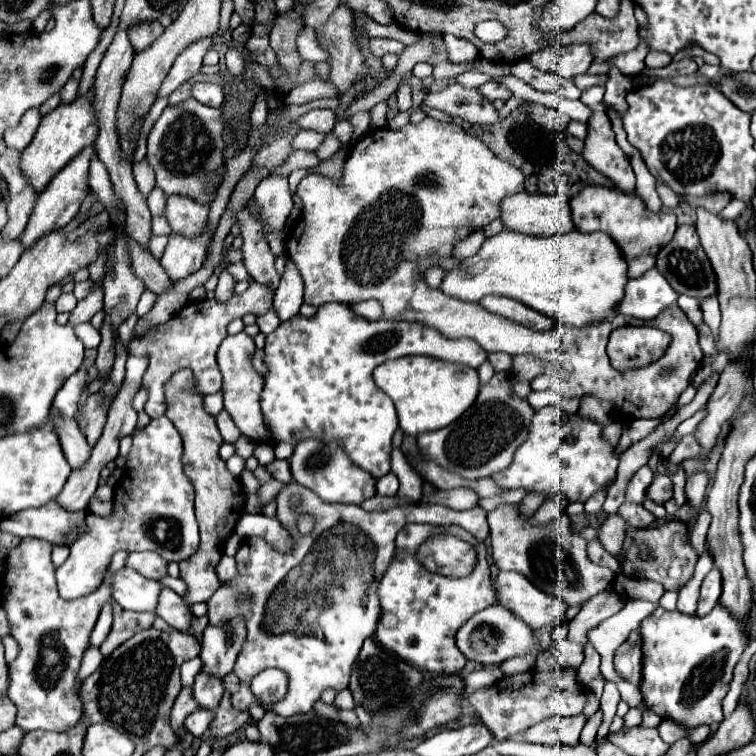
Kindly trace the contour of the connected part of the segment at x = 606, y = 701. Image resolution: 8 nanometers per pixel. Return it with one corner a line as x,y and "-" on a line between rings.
607,681
605,683
605,689
603,689
603,697
601,697
601,711
603,711
603,721
601,721
601,727
599,727
599,733
597,733
597,741
605,739
607,733
609,733
609,727
611,727
611,721
615,717
615,711
617,711
617,703
619,703
619,691
617,687

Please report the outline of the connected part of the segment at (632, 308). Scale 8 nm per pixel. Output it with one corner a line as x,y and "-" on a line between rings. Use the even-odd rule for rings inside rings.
651,269
643,277
629,281
625,287
625,299
615,311
649,321
669,309
669,305
677,303
677,299
679,293
667,283
667,279
657,269

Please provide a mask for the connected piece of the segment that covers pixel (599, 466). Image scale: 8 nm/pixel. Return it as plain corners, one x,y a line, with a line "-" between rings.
543,407
535,411
529,437
517,449
513,463
495,473
493,481
503,489
527,489
545,493
553,499
559,491
563,491
569,501
587,501
595,491
605,487
617,473
617,457
613,453
613,445
603,441
601,425
581,419
577,415
563,415
559,407

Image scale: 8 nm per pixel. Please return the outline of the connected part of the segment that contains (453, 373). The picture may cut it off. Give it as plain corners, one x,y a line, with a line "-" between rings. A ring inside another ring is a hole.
421,355
381,363
373,371
373,381
393,399
403,433
415,437
425,431
437,431
445,425
451,425
465,409
473,405
479,393
479,377
475,369

